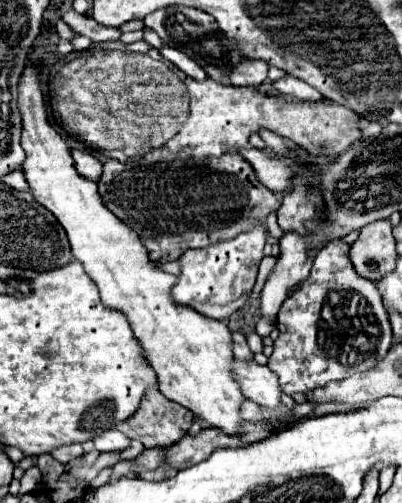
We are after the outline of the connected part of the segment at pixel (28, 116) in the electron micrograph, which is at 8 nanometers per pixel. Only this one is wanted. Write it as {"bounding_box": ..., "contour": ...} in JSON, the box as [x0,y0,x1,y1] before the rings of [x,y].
{"bounding_box":[18,65,246,437],"contour":[[[30,65],[22,73],[18,91],[18,109],[22,113],[22,149],[26,151],[22,171],[34,199],[52,211],[64,227],[72,255],[98,285],[102,303],[126,315],[134,337],[144,349],[144,357],[158,375],[158,389],[164,397],[184,405],[206,425],[232,437],[238,435],[242,427],[240,407],[246,399],[242,397],[242,389],[238,389],[238,381],[234,381],[230,369],[234,361],[230,329],[222,321],[204,317],[194,309],[172,301],[170,287],[176,283],[176,277],[154,269],[138,233],[118,221],[118,217],[104,207],[96,183],[82,179],[74,169],[70,147],[48,123],[40,81]]]}

